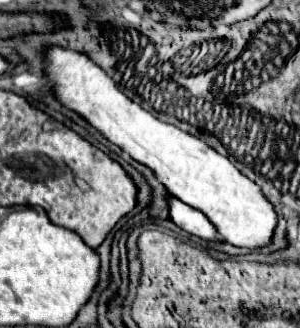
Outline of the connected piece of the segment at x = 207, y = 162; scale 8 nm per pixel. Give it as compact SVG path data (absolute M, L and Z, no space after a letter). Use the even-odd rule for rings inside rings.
M51 47L45 61L49 65L47 77L53 81L53 91L59 101L83 115L95 129L99 129L111 143L127 151L135 161L151 167L173 197L205 213L217 227L223 241L251 251L271 245L279 221L277 211L263 195L261 187L231 165L227 157L215 153L213 147L191 133L163 123L135 105L117 89L115 81L85 55Z

